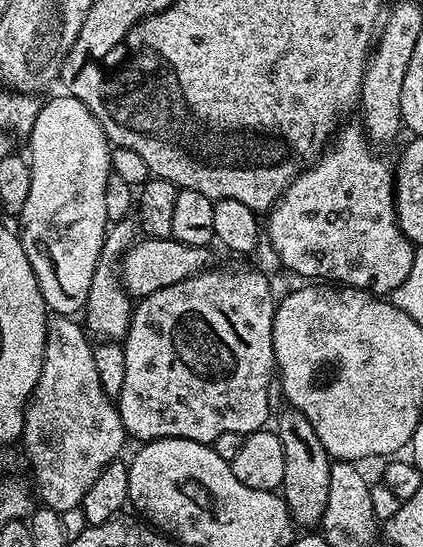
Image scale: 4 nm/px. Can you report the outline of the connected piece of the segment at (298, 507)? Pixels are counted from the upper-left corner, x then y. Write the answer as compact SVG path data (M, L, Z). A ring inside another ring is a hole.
M284 409L276 419L275 430L282 441L282 454L286 460L286 477L282 488L291 522L300 529L315 528L326 513L326 497L330 493L330 469L333 460L328 450L318 441L318 433L304 420L301 411Z

